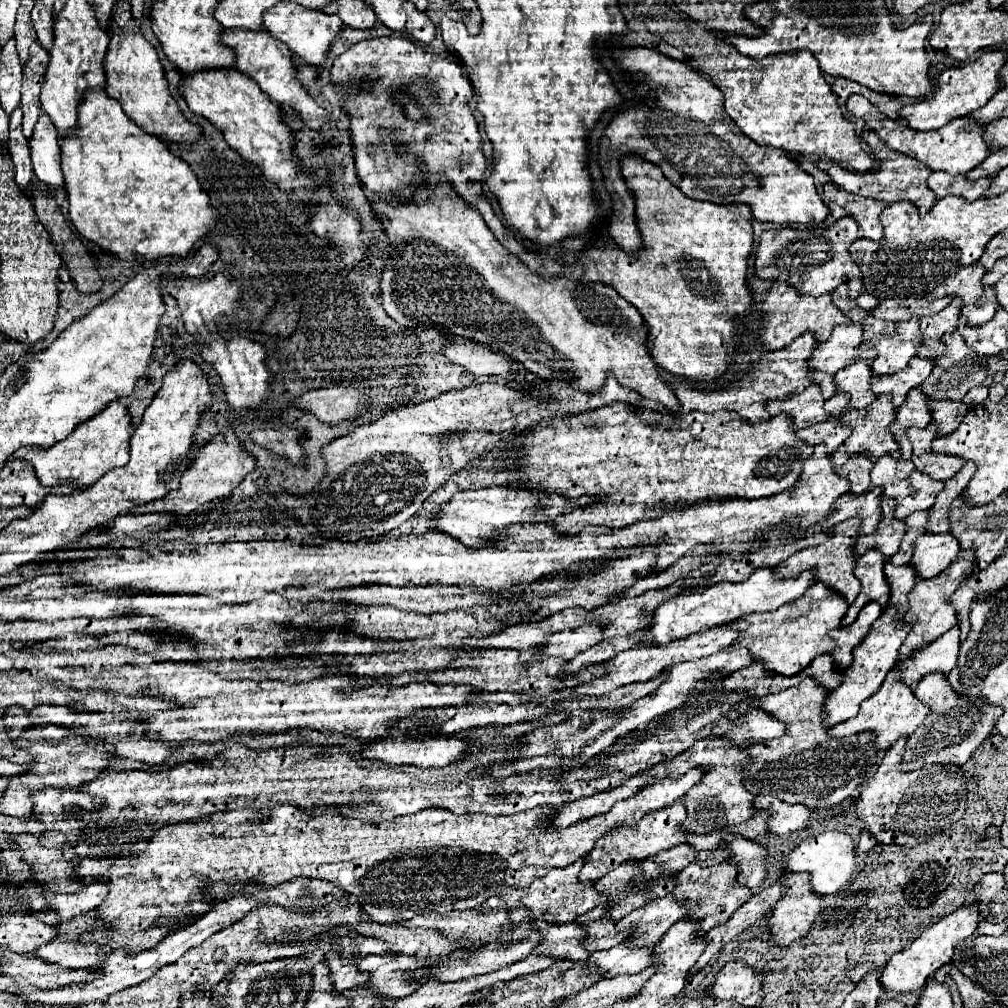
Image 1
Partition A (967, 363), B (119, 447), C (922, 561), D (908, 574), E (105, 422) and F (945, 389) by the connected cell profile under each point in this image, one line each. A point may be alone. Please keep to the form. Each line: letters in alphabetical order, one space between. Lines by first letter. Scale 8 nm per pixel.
A F
B E
C
D

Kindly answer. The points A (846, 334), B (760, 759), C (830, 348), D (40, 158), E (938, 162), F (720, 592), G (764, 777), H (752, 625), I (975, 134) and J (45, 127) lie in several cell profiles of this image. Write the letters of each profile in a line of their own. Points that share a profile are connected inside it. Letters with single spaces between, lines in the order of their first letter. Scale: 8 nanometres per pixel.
A C
B G
D J
E I
F
H

